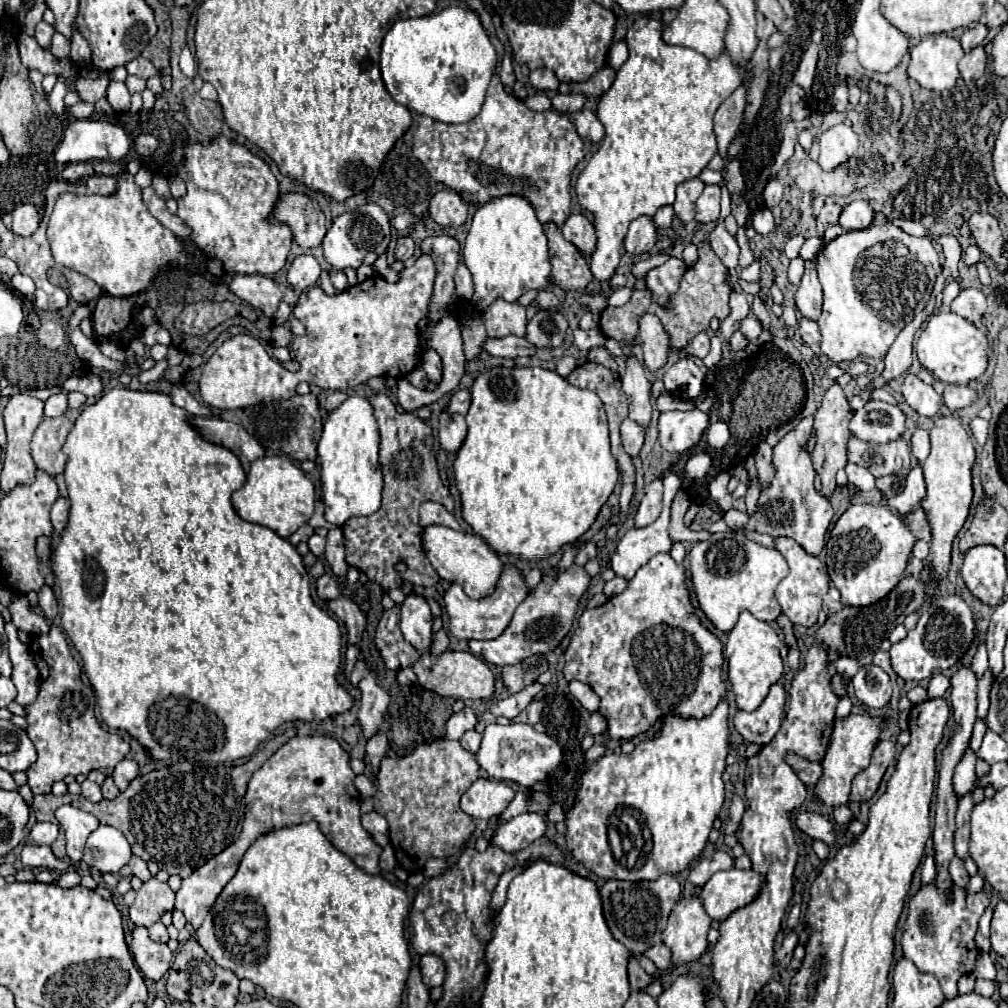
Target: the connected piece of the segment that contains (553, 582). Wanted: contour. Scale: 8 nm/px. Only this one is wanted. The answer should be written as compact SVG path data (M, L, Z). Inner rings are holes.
M572 564L566 572L560 572L556 578L544 576L542 582L536 586L534 592L528 594L528 598L516 608L514 618L510 626L504 630L502 636L496 640L480 642L480 640L470 640L470 652L488 664L494 666L508 666L508 664L518 664L522 658L532 656L532 654L546 654L554 650L562 638L570 632L574 614L578 610L580 598L588 590L590 576L582 566Z

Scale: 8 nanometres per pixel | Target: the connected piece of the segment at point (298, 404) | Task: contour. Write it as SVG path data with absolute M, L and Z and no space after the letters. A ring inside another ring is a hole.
M314 394L292 396L280 402L258 402L230 412L216 412L224 420L238 422L248 434L256 436L268 454L284 454L292 460L316 460L316 444L322 434L322 418L318 408L318 398Z

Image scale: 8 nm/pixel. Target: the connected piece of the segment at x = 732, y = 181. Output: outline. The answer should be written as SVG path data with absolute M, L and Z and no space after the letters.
M730 160L728 164L728 174L726 174L726 186L730 190L730 194L740 194L744 190L744 178L740 174L740 162L738 160Z

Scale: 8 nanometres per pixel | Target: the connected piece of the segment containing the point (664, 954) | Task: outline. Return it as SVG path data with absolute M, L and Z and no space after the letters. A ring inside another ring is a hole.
M658 944L658 946L652 946L648 948L648 952L644 952L658 968L668 968L670 966L670 950L664 946L664 944Z

